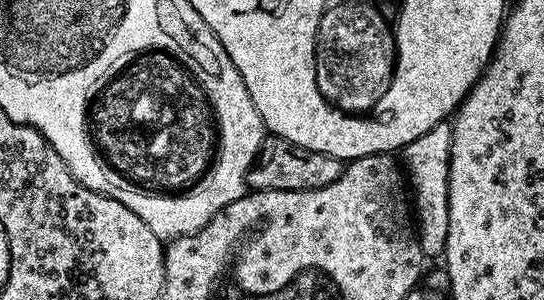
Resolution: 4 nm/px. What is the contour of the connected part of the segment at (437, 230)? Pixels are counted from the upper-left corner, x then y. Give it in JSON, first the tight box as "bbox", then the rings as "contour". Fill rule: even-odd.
{"bbox":[402,122,452,257],"contour":[[[445,122],[426,130],[422,138],[414,138],[402,150],[402,168],[410,185],[410,204],[414,209],[420,249],[425,257],[443,257],[446,246],[446,229],[450,226],[448,213],[448,179],[450,178],[450,146],[452,145],[452,126]]]}

